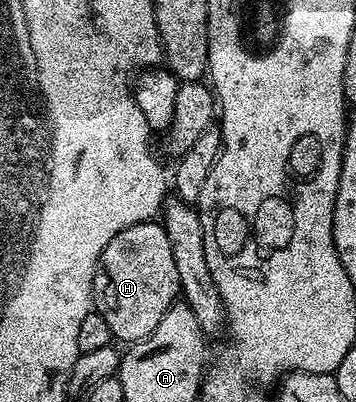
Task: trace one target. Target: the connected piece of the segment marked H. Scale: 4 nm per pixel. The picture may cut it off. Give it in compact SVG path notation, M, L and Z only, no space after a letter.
M162 222L129 225L129 229L121 229L121 233L117 233L117 237L113 237L109 245L105 245L99 258L99 267L95 270L93 303L97 308L97 314L105 317L112 336L120 344L140 343L145 337L149 337L149 333L157 329L161 317L165 317L167 310L177 302L180 295L177 261L173 261L173 245L169 245L169 237L165 233Z

